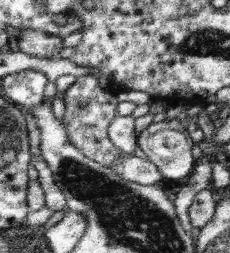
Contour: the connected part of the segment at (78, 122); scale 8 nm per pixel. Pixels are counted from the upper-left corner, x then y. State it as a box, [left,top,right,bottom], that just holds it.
[60,75,122,165]

